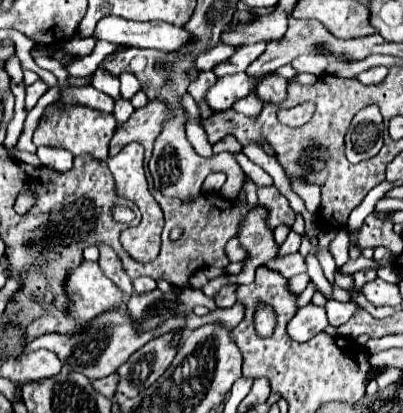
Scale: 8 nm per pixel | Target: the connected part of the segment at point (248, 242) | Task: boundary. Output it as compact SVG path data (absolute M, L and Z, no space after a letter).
M254 207L252 213L246 215L246 219L242 221L242 233L238 233L236 237L240 245L248 249L244 267L238 275L222 275L220 269L204 267L204 273L210 281L208 285L202 287L202 291L210 297L214 297L226 283L238 283L238 285L252 283L256 267L260 267L260 263L266 263L266 259L274 259L278 255L280 245L274 241L274 231L266 227L266 211L262 211L260 207Z

